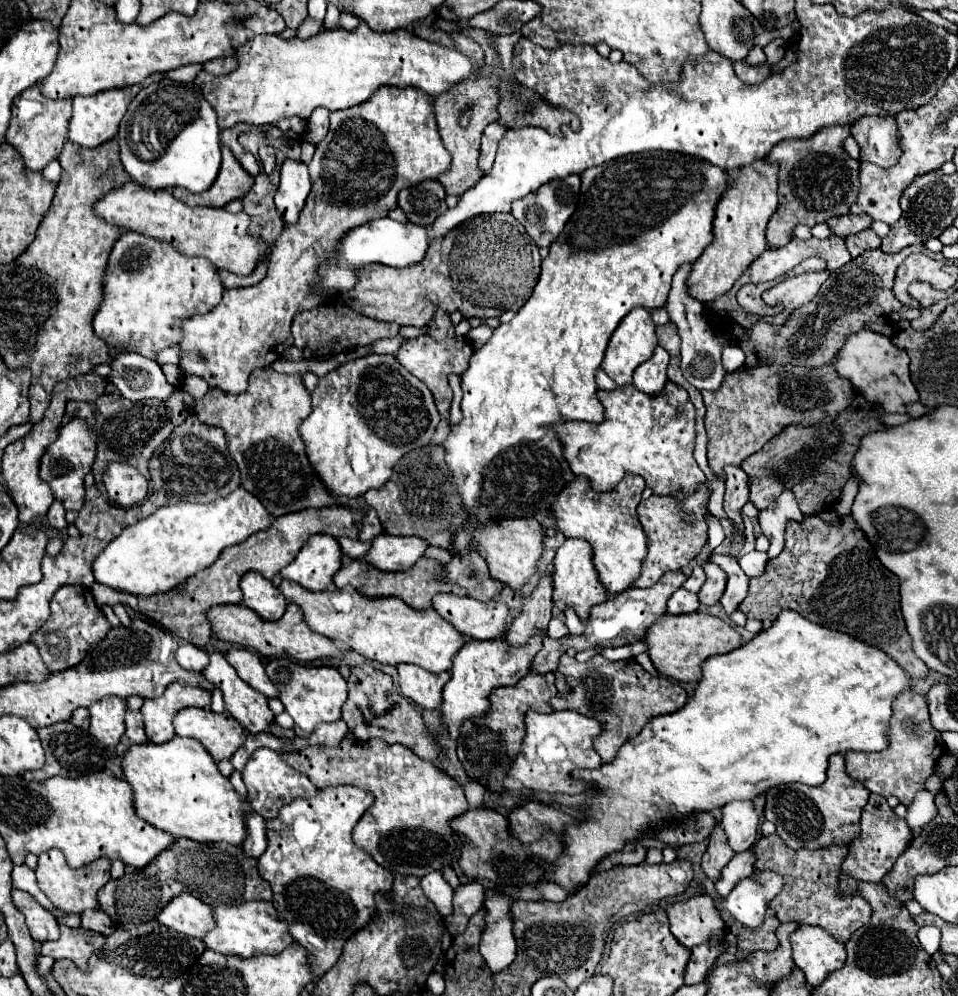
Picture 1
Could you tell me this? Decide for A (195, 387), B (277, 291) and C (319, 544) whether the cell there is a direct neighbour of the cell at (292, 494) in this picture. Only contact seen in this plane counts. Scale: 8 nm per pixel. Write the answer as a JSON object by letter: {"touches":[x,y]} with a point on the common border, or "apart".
{"A":{"touches":[203,395]},"B":{"touches":[247,383]},"C":"apart"}

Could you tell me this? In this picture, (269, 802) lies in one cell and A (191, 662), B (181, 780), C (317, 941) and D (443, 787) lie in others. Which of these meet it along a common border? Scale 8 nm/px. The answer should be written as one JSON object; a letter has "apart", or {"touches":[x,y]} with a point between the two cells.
{"A":"apart","B":{"touches":[250,803]},"C":{"touches":[291,801]},"D":{"touches":[299,771]}}

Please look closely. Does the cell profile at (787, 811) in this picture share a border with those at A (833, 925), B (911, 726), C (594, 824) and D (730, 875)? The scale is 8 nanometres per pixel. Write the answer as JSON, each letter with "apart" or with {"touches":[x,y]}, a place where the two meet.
{"A":{"touches":[807,848]},"B":{"touches":[852,778]},"C":{"touches":[805,783]},"D":"apart"}

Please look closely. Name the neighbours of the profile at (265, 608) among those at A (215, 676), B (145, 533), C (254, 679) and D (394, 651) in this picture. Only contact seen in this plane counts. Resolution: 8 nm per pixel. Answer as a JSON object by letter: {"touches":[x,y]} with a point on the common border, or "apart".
{"A":"apart","B":"apart","C":"apart","D":{"touches":[281,592]}}

